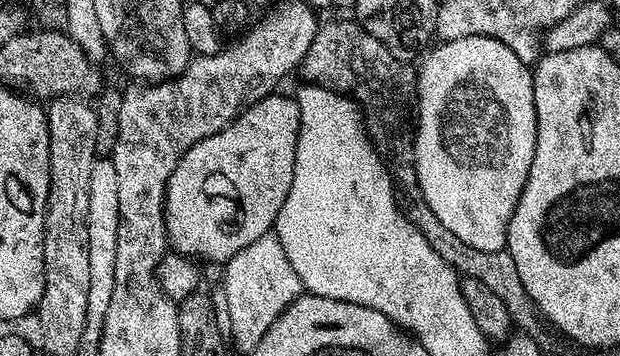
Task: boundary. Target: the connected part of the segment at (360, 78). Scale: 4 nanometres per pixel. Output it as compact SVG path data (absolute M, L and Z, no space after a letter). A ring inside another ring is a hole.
M345 19L339 20L338 23L322 22L318 26L315 41L311 41L311 49L307 49L300 66L301 74L303 73L303 79L306 82L314 83L318 87L331 88L333 91L352 97L353 101L359 104L365 120L365 132L369 135L373 148L384 160L385 167L393 177L397 203L401 206L404 215L409 216L415 225L415 229L419 229L419 233L423 233L423 237L427 237L427 245L431 245L431 249L435 249L435 253L439 253L439 257L447 260L454 271L467 277L476 277L479 281L483 281L483 285L488 285L495 293L495 297L500 297L503 305L507 305L510 320L516 326L518 323L521 326L518 328L524 334L534 337L540 336L543 320L529 299L529 294L523 289L523 281L519 281L515 261L511 261L508 250L480 251L479 249L471 249L471 245L463 245L463 241L459 241L459 237L455 237L455 233L451 233L451 229L444 227L443 221L439 221L439 217L435 217L431 205L427 205L427 201L423 197L423 189L419 189L419 181L415 173L415 153L413 152L417 76L414 68L409 67L412 66L408 62L395 58L382 43L375 41L375 37L371 37L371 33L363 30L356 21L349 20L348 23Z

